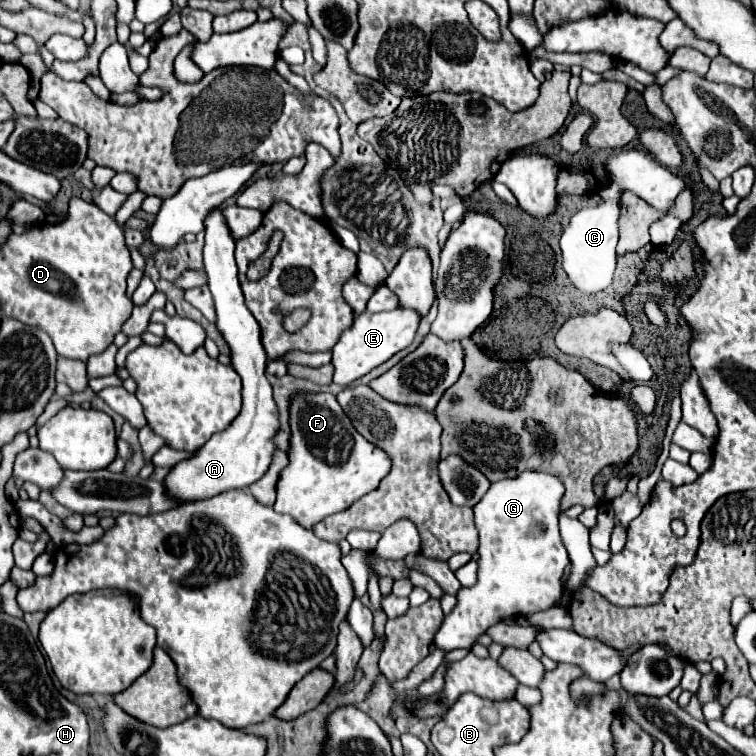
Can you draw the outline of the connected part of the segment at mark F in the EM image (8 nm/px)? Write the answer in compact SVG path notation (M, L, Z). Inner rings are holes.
M298 391L290 397L288 465L276 483L274 509L290 515L298 525L312 529L328 515L348 509L368 491L374 491L390 469L384 451L368 443L350 423L332 393Z

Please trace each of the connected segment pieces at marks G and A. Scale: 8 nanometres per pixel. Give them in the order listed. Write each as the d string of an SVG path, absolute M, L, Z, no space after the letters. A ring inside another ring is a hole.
M524 471L516 479L502 479L490 485L488 493L473 508L480 533L478 583L458 591L457 603L444 617L440 633L434 639L436 649L469 649L502 617L548 611L560 601L564 593L564 569L570 563L558 533L562 495L562 481L542 471Z
M214 209L214 213L206 217L204 225L206 225L204 271L208 277L208 289L214 297L216 327L218 331L222 331L224 339L230 345L232 367L242 377L244 405L242 405L240 415L234 419L234 423L230 423L230 427L212 435L212 439L206 441L200 449L196 449L192 457L182 459L174 467L170 467L162 483L170 499L178 503L210 499L218 493L224 493L230 489L244 489L250 483L258 481L270 465L270 457L274 451L272 437L278 429L278 413L272 399L272 387L264 375L268 357L262 345L260 325L254 319L254 315L248 311L242 291L240 291L238 267L234 261L234 239L222 219L220 209Z

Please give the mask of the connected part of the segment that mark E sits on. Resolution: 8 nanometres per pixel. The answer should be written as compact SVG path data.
M394 309L384 313L360 313L354 317L350 329L342 333L338 343L332 347L332 365L334 365L334 383L348 387L362 375L370 373L374 367L388 361L398 351L406 349L418 329L420 315L408 309Z

